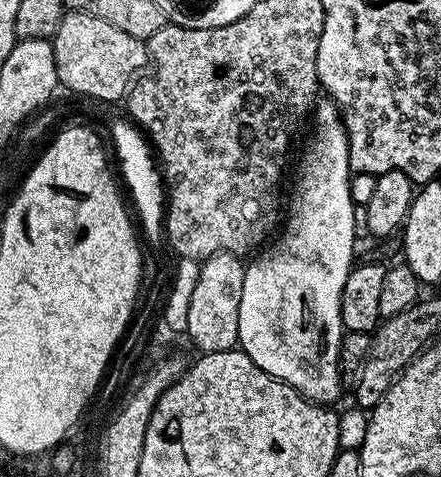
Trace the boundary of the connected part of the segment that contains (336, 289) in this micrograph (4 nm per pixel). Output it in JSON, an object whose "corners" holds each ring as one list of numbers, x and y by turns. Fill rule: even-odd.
{"corners":[[332,101,325,102,319,102,312,112,314,132,298,159,298,172,294,175,294,188,290,191,290,208,287,211,285,208,284,211,286,228,278,240,275,238,265,250,249,260,251,263,245,264,244,289,240,293,238,347,256,366,264,369,264,373,282,380,289,387,295,387,311,403,334,405,342,395,344,382,338,366,338,354,344,334,340,317,340,297,344,293,344,281,348,281,350,276,350,268,356,263,356,200,350,196,352,172,346,126,342,124,338,106]]}

